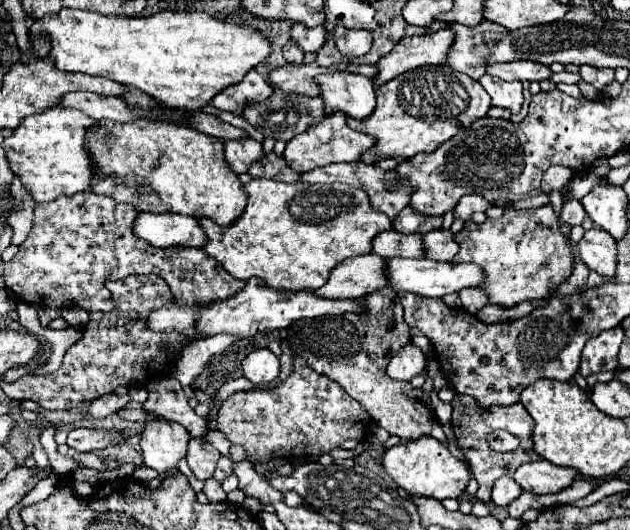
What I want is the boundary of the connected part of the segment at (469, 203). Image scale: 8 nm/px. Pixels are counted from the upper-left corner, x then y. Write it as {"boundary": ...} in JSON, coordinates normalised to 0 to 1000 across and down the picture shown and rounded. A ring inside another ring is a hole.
{"boundary":[[[737,368],[737,372],[730,375],[730,383],[724,387],[724,394],[721,394],[721,409],[724,409],[724,413],[733,413],[733,417],[743,417],[749,402],[756,402],[756,398],[771,398],[771,394],[781,391],[781,387],[784,387],[784,383],[775,379],[775,375],[768,375],[765,368]]]}

